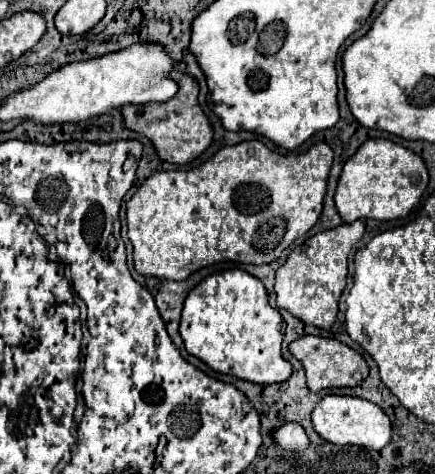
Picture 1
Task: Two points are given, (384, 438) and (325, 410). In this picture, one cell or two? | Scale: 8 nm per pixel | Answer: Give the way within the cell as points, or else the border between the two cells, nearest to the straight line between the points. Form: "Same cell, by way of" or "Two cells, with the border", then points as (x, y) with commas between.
Same cell, by way of (352, 431)

